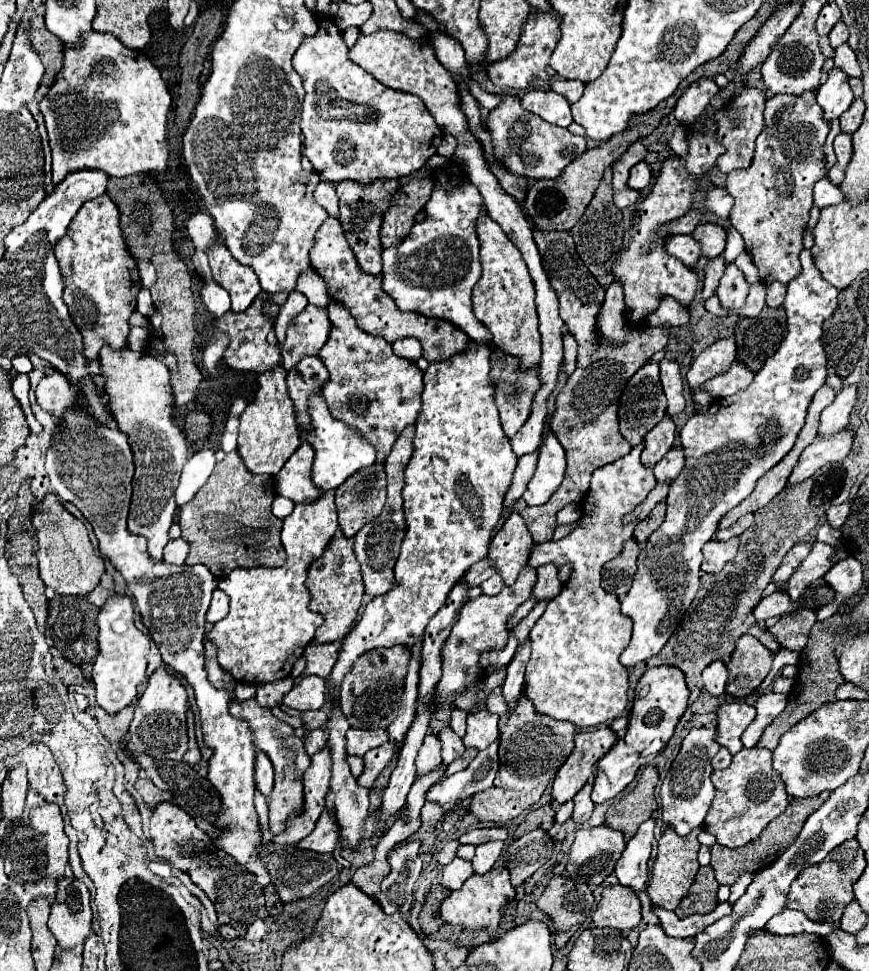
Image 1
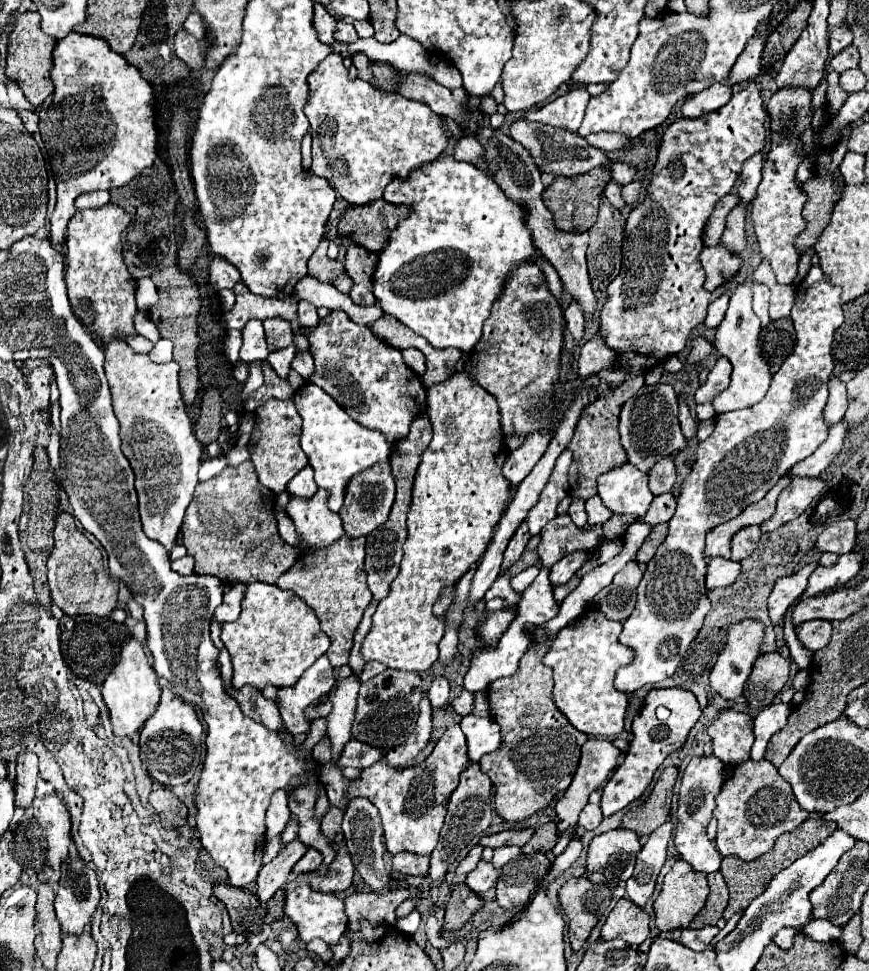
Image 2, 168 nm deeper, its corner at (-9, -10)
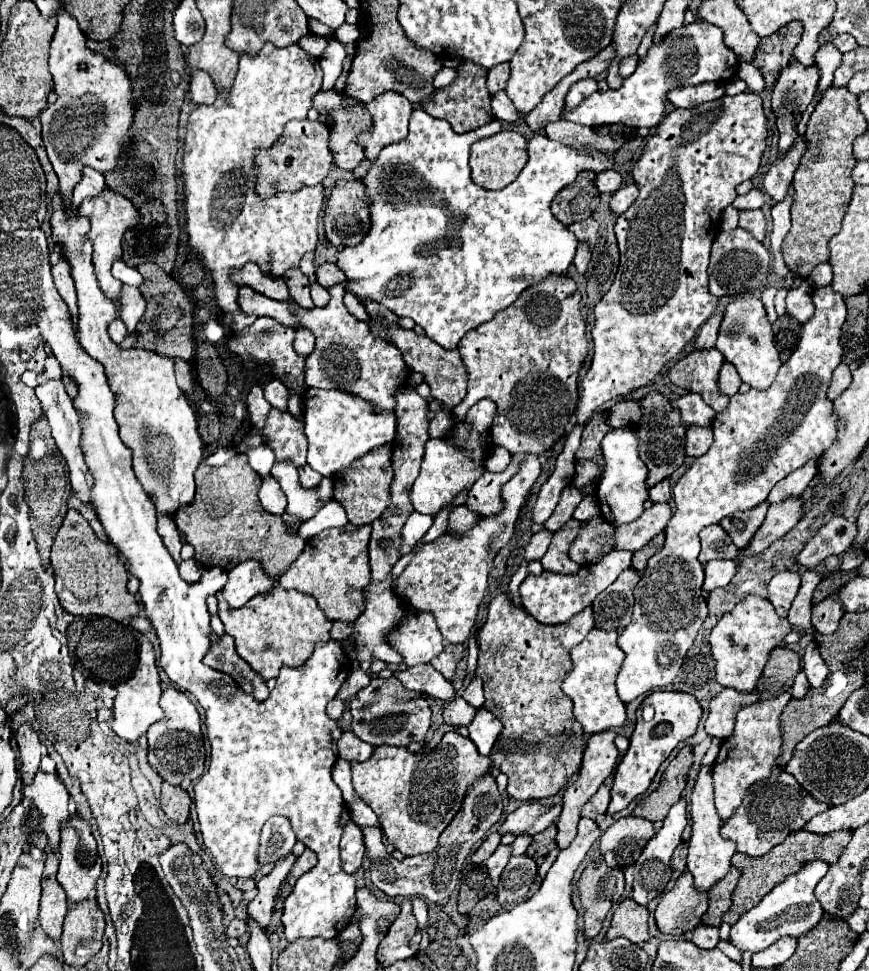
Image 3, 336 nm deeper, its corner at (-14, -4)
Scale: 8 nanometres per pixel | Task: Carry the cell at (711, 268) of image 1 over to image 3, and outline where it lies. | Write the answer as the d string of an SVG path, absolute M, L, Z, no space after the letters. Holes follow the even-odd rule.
M714 313L704 325L702 325L702 329L700 329L700 333L698 333L698 337L696 337L696 349L710 349L710 347L714 347L714 343L716 343L716 337L718 337L718 329L720 329L720 319L722 319L724 315L722 313Z

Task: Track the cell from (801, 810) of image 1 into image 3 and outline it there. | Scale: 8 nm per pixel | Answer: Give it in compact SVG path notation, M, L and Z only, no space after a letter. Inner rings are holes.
M796 831L796 835L788 835L788 839L780 845L776 845L772 851L768 851L768 855L762 855L760 859L752 859L744 853L736 853L732 857L732 865L740 871L740 881L738 887L732 893L732 907L724 913L724 921L728 925L734 925L742 913L746 913L748 909L752 909L768 891L772 891L786 875L796 873L800 869L800 865L814 861L814 859L822 859L826 863L836 863L838 857L842 855L842 851L846 849L846 845L850 843L852 833L850 831L836 831L836 833L828 833L828 835L816 835L810 831Z

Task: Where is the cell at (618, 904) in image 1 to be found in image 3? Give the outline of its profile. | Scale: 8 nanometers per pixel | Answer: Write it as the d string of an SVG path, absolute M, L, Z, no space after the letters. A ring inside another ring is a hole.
M624 899L618 903L612 923L608 927L606 937L626 937L632 943L644 943L650 939L648 935L648 915L650 911L644 905L638 905L634 899Z

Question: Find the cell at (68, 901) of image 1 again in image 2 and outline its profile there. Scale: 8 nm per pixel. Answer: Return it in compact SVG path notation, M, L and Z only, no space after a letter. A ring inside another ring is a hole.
M71 853L61 863L61 879L59 879L57 897L55 897L55 911L57 911L61 929L65 933L83 933L97 905L99 905L99 879L95 871L81 859L79 853Z

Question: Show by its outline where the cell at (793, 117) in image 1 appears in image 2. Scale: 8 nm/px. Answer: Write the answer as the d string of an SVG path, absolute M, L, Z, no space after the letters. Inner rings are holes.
M783 87L773 93L767 111L771 117L771 151L763 165L763 181L759 183L757 195L751 201L751 221L761 255L769 259L777 275L777 283L787 285L793 283L797 275L799 253L795 251L795 237L801 229L805 229L805 221L801 217L805 193L795 181L795 171L803 161L803 157L797 157L797 147L799 133L803 133L807 121L811 119L811 91L807 91L805 87Z

